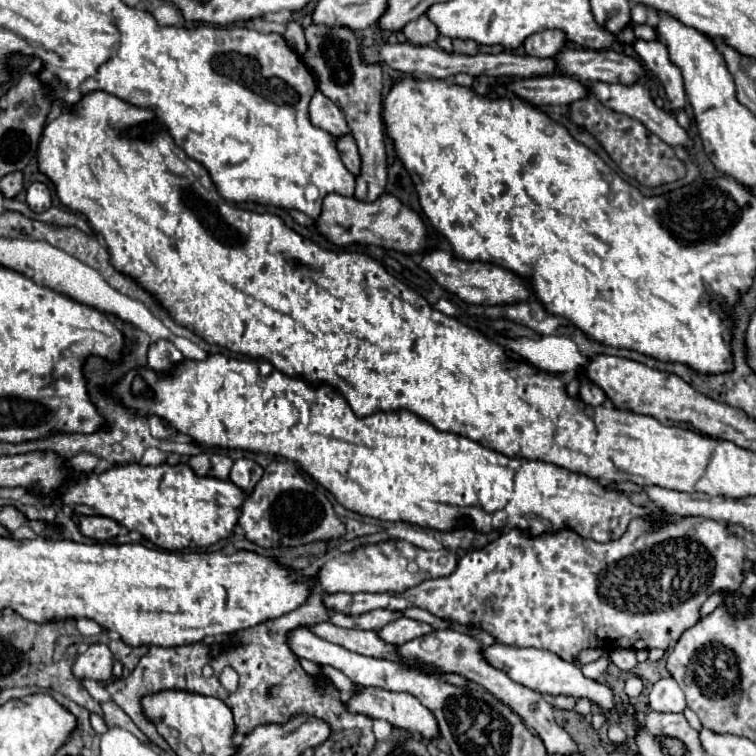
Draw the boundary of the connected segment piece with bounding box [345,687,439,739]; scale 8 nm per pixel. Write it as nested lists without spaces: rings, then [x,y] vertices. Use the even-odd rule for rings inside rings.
[[[365,687],[347,701],[355,713],[369,715],[373,719],[385,719],[395,727],[419,733],[423,739],[439,737],[439,725],[433,713],[421,701],[409,693],[393,693],[377,687]]]

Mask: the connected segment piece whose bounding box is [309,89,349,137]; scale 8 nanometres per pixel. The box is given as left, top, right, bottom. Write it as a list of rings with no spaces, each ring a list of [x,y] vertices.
[[[319,89],[315,91],[309,103],[309,119],[315,127],[331,133],[333,137],[341,137],[349,133],[349,127],[345,125],[345,117],[341,109],[329,97],[325,97]]]

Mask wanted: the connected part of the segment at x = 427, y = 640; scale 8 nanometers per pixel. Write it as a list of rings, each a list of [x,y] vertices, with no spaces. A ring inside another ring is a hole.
[[[453,629],[447,631],[433,631],[429,637],[419,637],[417,641],[409,641],[405,645],[399,647],[401,657],[405,657],[409,663],[423,663],[425,667],[429,667],[429,671],[433,673],[461,673],[463,677],[469,677],[469,681],[483,685],[489,693],[493,693],[495,697],[499,697],[505,705],[509,705],[525,723],[527,727],[531,727],[545,743],[549,753],[563,753],[563,755],[575,755],[577,753],[577,745],[573,743],[573,739],[569,737],[569,733],[565,729],[561,729],[555,723],[553,717],[553,709],[551,705],[543,699],[541,693],[515,683],[513,679],[509,679],[509,675],[497,667],[493,667],[485,657],[483,657],[485,645],[481,641],[477,641],[473,635],[465,635]]]

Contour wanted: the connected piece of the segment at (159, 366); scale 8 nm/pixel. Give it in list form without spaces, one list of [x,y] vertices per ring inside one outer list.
[[[161,339],[149,345],[149,367],[151,369],[171,373],[175,365],[179,365],[181,361],[183,361],[183,355],[171,341]]]

